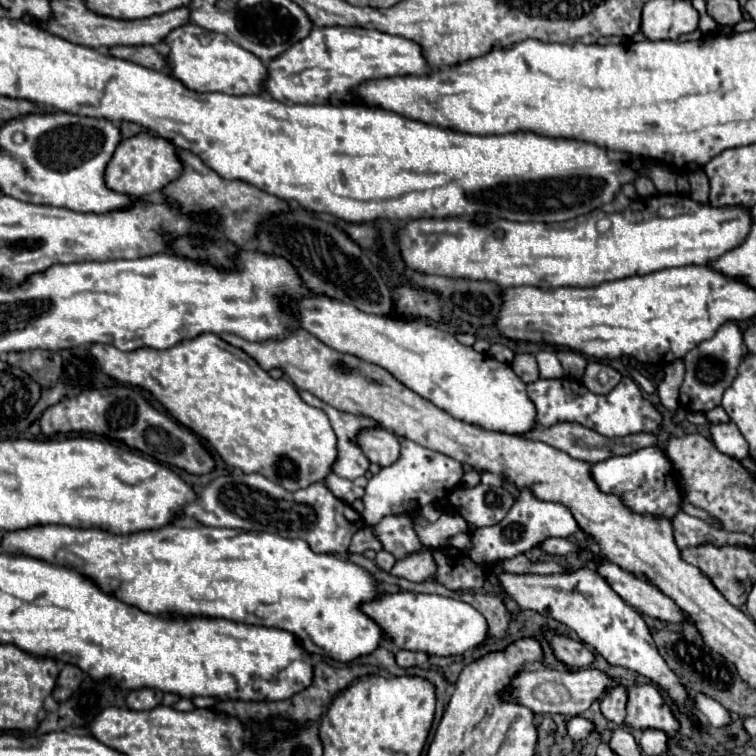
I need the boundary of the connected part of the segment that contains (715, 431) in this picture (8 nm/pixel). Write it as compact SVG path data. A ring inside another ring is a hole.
M732 422L712 424L710 438L712 438L714 446L726 456L732 456L736 460L742 460L744 456L748 456L748 442L744 440L742 432Z

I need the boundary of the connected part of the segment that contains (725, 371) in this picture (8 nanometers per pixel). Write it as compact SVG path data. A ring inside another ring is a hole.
M726 322L718 328L718 332L714 334L712 340L706 340L698 346L698 352L688 352L684 356L686 376L680 386L680 406L686 412L706 414L708 410L720 406L724 388L728 388L728 384L732 384L732 380L736 376L736 368L742 360L742 354L744 354L742 346L744 346L744 340L742 340L742 332L738 328L738 324Z

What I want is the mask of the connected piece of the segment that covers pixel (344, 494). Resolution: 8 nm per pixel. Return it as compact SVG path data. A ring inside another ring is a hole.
M334 472L328 474L328 478L324 480L324 484L332 490L332 494L334 494L336 498L340 498L340 500L344 500L344 502L348 502L348 504L352 504L354 500L358 500L358 498L364 496L364 488L354 486L352 480L340 478L340 476L334 474Z

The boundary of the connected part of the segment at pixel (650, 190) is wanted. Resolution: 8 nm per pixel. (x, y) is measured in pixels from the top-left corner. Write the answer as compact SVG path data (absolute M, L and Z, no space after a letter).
M640 178L640 182L636 182L634 186L636 186L636 192L640 196L652 196L652 194L656 194L656 186L654 186L654 182L650 178Z

